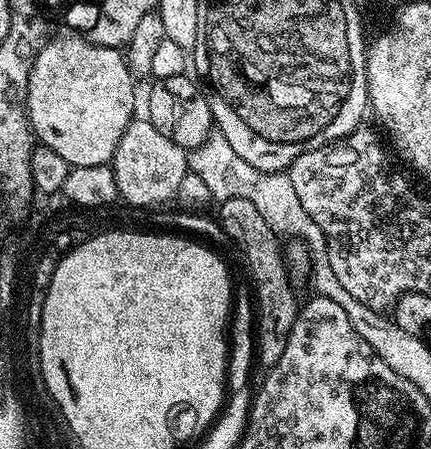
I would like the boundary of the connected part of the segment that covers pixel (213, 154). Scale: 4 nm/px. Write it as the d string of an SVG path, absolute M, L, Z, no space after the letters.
M211 136L201 146L192 149L187 157L188 171L203 178L210 197L223 203L229 198L248 199L261 213L265 222L271 223L275 216L283 216L283 208L287 208L287 200L291 196L283 196L287 188L293 188L290 177L286 173L260 172L255 166L250 166L243 158L234 153L223 137Z

